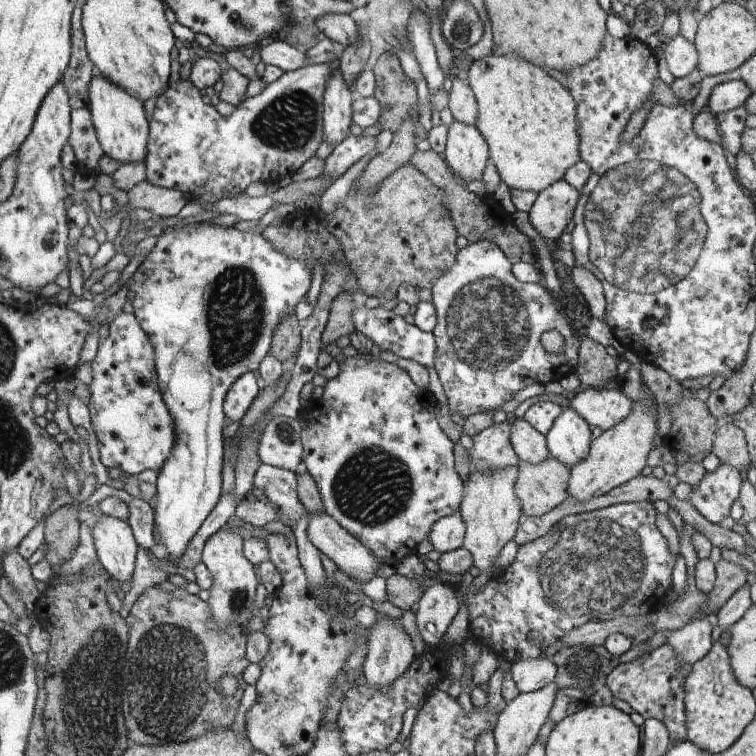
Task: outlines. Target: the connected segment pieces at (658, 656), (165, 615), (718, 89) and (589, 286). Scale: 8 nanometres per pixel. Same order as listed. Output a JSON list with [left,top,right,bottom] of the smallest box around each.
[[606,643,691,745],[122,586,250,745],[706,80,753,116],[573,266,607,322]]

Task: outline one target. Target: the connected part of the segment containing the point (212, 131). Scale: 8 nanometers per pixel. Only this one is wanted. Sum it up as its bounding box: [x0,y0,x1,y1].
[144,63,334,202]

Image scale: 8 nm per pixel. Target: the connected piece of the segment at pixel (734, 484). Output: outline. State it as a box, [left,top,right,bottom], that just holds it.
[689,465,743,524]

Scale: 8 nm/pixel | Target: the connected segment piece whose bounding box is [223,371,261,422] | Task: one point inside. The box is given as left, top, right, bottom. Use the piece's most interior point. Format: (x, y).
(241, 396)

